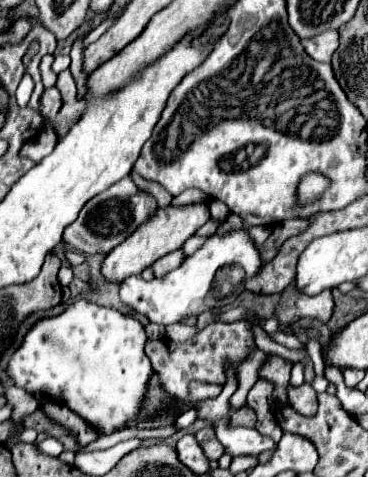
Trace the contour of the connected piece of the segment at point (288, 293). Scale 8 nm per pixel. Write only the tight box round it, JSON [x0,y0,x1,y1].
[275,285,333,334]

